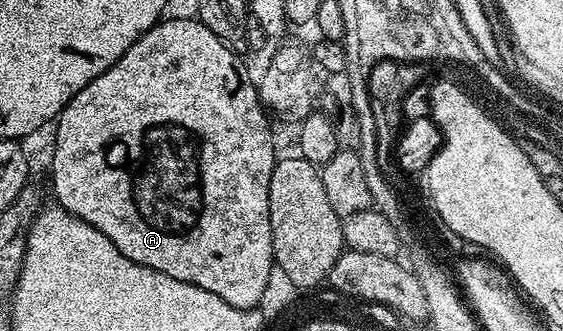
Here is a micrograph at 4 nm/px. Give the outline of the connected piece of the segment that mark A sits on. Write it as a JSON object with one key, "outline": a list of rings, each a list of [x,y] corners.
{"outline":[[[172,18],[161,20],[153,29],[146,31],[146,35],[142,35],[134,43],[134,47],[130,47],[130,51],[126,51],[126,55],[122,55],[122,59],[118,59],[118,63],[114,63],[114,67],[110,67],[106,71],[102,71],[102,75],[98,75],[98,79],[94,79],[90,83],[86,83],[86,87],[82,87],[82,91],[78,91],[78,95],[74,95],[74,99],[70,99],[70,103],[66,103],[66,107],[56,118],[54,128],[56,128],[56,142],[52,145],[52,193],[55,204],[61,209],[70,211],[78,219],[82,219],[86,223],[90,223],[90,227],[94,227],[98,231],[102,231],[102,235],[106,235],[110,239],[110,243],[114,243],[114,247],[118,247],[118,251],[122,251],[122,255],[126,255],[126,259],[134,259],[134,263],[142,263],[142,267],[150,267],[154,271],[162,271],[162,275],[170,275],[170,279],[182,279],[182,283],[190,283],[194,287],[202,287],[202,291],[210,291],[213,295],[218,295],[218,299],[223,299],[225,303],[230,303],[230,307],[238,307],[239,309],[253,309],[259,303],[262,293],[266,291],[267,283],[270,282],[271,271],[274,268],[272,260],[272,232],[270,231],[270,175],[274,171],[278,160],[278,152],[272,146],[272,129],[268,126],[269,114],[266,112],[264,105],[261,104],[259,95],[257,95],[254,87],[247,77],[245,62],[241,60],[233,49],[226,47],[218,39],[218,35],[214,35],[214,31],[210,31],[210,27],[206,27],[197,18]]]}

